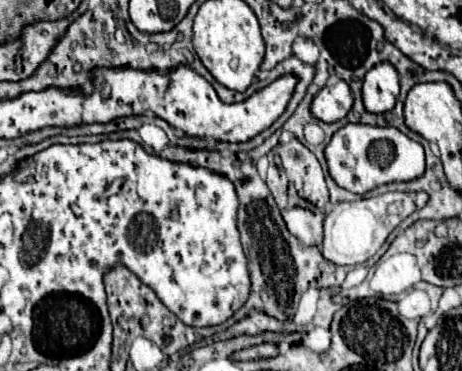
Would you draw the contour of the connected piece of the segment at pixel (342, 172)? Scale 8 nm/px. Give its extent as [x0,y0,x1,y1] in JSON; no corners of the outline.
[324,124,424,194]

